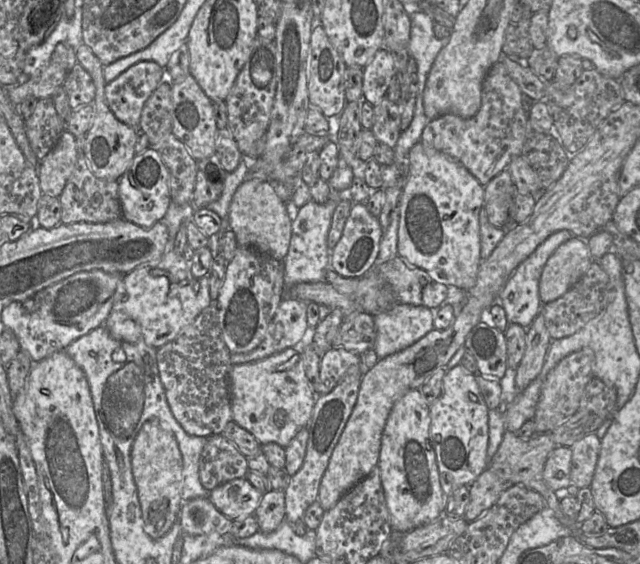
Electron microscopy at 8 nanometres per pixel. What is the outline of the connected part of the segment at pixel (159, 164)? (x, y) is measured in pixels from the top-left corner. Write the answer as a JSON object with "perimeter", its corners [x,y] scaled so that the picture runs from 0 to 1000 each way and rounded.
{"perimeter":[[[233,261],[225,270],[213,273],[205,294],[188,314],[184,324],[194,388],[233,404],[256,387],[267,360],[264,301],[247,268]]]}

